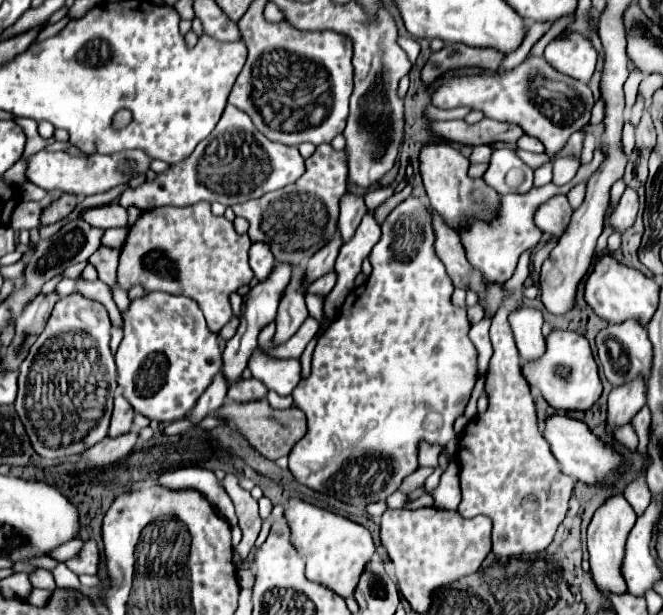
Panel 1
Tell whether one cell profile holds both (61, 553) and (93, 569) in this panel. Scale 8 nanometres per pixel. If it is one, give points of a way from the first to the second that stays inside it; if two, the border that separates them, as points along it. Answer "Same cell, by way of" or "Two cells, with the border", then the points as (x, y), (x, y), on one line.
Two cells, with the border (64, 562), (68, 561), (69, 559), (72, 559), (73, 557), (76, 557), (81, 552), (81, 549), (83, 549), (85, 541)

